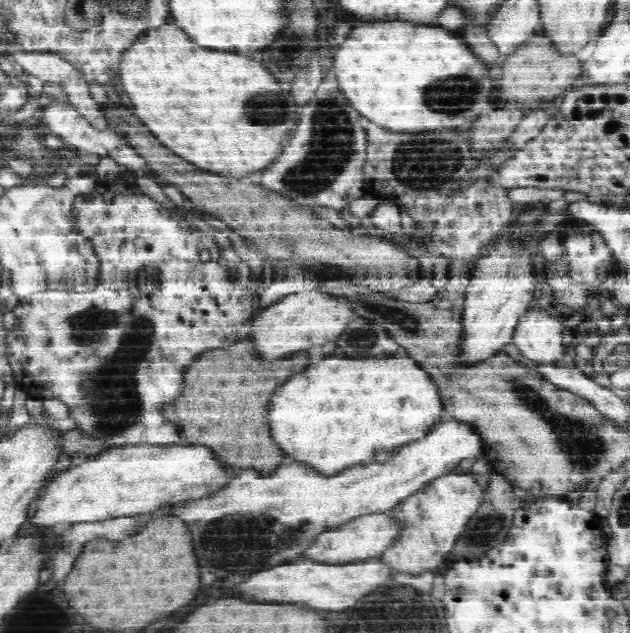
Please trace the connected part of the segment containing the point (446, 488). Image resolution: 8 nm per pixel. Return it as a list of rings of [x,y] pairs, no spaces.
[[[450,472],[428,482],[416,494],[403,500],[392,511],[406,522],[400,540],[379,557],[401,574],[420,574],[437,568],[444,555],[454,548],[468,521],[480,508],[485,492],[471,472]]]

